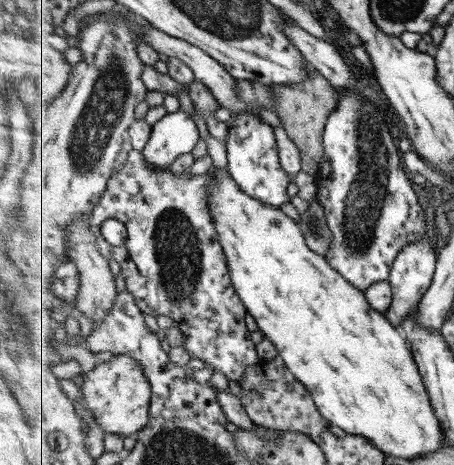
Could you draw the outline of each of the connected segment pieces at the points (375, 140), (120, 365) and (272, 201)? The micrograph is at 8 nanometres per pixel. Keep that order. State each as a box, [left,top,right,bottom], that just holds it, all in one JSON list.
[[315,89,432,292],[78,355,152,437],[226,111,292,208]]

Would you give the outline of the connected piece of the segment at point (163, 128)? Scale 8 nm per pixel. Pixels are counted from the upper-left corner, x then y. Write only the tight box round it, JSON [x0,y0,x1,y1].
[142,109,201,168]

